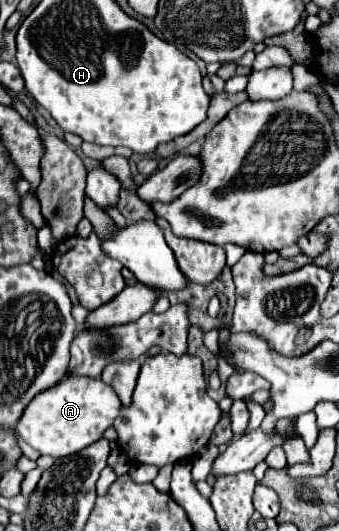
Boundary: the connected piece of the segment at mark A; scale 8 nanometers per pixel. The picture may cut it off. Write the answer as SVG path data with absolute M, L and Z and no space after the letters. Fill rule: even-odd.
M66 376L58 386L44 390L44 394L38 394L38 398L30 402L26 414L18 420L16 430L40 454L64 458L100 440L104 430L110 428L120 414L120 408L122 404L114 390L110 390L100 378Z

